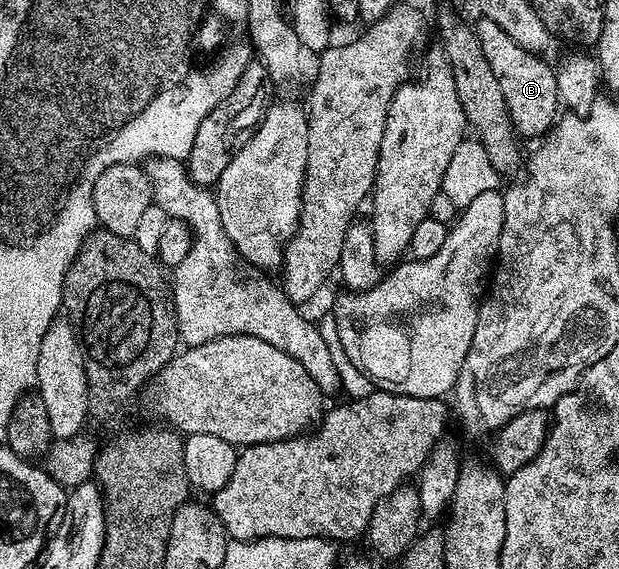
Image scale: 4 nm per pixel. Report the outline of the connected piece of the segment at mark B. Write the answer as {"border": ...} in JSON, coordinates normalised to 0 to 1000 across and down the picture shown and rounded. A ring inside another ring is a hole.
{"border":[[[784,33],[774,39],[769,56],[775,69],[775,83],[782,83],[782,97],[795,125],[811,139],[811,158],[832,228],[845,243],[874,243],[895,225],[905,204],[897,116],[887,114],[882,109],[887,105],[877,104],[871,95],[855,93],[847,83],[840,83],[840,76],[834,76],[834,69],[826,69],[805,42]]]}

